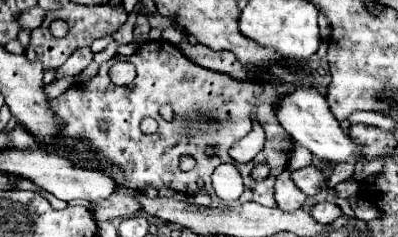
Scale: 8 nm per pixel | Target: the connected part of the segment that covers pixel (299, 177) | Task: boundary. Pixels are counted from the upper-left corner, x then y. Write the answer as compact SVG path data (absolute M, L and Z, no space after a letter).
M305 166L299 168L295 172L291 172L295 186L305 192L307 196L315 196L319 194L319 190L325 186L325 174L321 170L317 170L315 166Z

